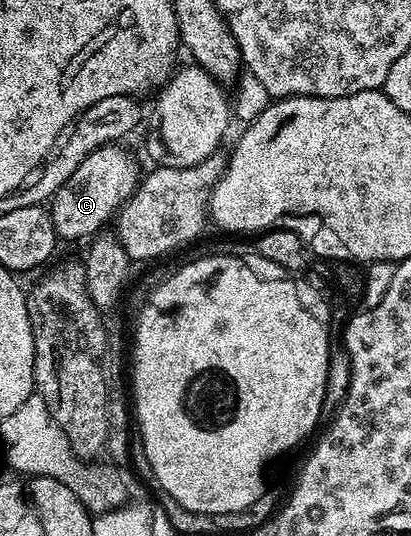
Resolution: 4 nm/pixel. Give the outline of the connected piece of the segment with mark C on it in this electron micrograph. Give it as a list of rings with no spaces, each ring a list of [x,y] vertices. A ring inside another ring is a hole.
[[[119,142],[107,143],[93,150],[73,170],[69,182],[61,186],[49,201],[51,221],[55,227],[55,235],[60,241],[83,240],[94,237],[104,231],[110,218],[130,200],[135,189],[139,187],[141,171],[135,156]]]

